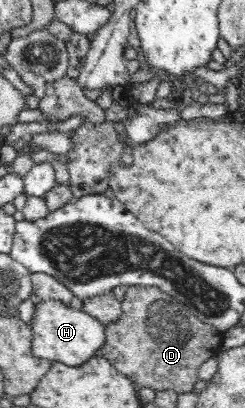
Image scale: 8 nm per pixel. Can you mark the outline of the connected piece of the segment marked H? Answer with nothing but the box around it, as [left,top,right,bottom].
[31,301,106,367]

